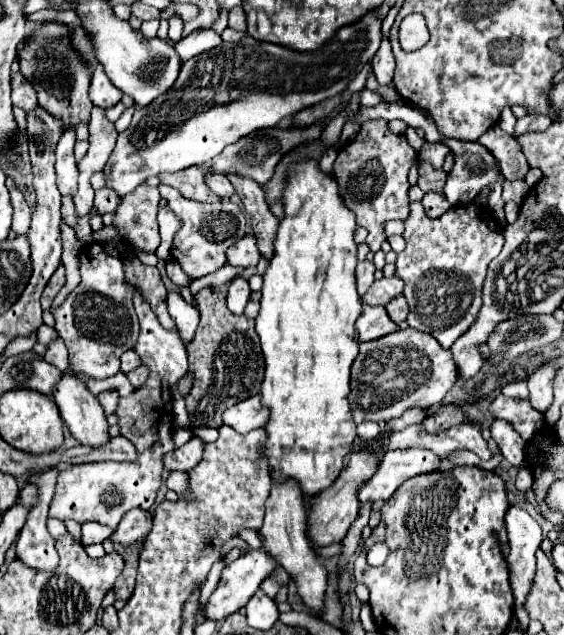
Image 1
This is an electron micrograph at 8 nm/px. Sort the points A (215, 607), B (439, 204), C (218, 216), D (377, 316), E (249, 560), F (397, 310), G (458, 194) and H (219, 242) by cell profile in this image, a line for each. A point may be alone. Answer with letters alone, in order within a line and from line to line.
A E
B
C H
D
F
G

